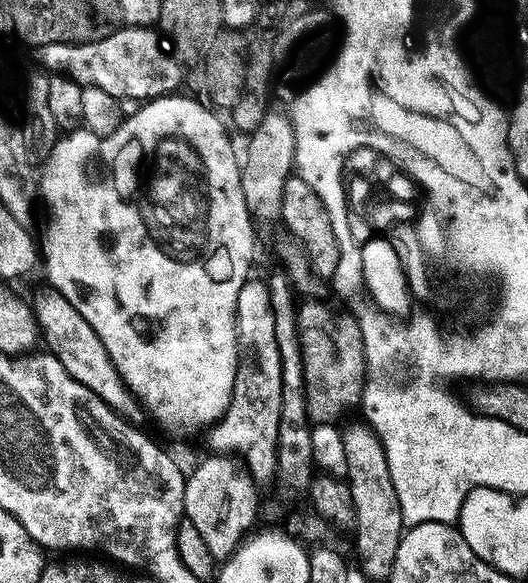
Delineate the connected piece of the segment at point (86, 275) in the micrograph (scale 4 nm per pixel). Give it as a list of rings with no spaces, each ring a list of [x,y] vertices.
[[[167,96],[149,99],[134,115],[127,117],[122,126],[112,136],[96,136],[85,128],[67,133],[50,147],[45,159],[46,168],[40,180],[40,198],[50,209],[50,223],[46,226],[46,250],[44,246],[44,266],[46,262],[46,278],[53,289],[59,290],[92,324],[96,336],[100,336],[100,344],[108,352],[116,372],[124,380],[124,384],[134,397],[138,399],[143,411],[151,414],[164,429],[174,436],[194,434],[197,430],[205,431],[214,426],[230,403],[233,382],[236,380],[239,344],[237,336],[237,297],[241,286],[251,277],[250,261],[254,258],[254,225],[244,188],[242,187],[242,166],[240,154],[234,151],[230,138],[226,135],[226,126],[217,118],[209,105],[201,106],[194,98],[178,98]]]

